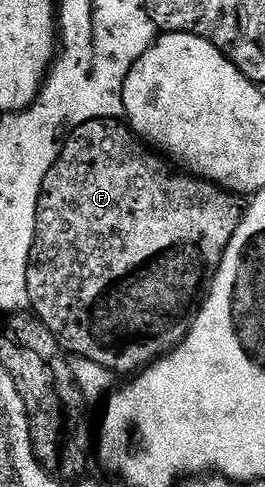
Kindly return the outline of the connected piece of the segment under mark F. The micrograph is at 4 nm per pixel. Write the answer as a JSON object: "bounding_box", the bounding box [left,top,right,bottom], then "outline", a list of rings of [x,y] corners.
{"bounding_box":[27,118,241,376],"outline":[[[100,118],[83,124],[65,139],[60,156],[55,160],[51,172],[47,172],[47,180],[43,180],[37,205],[35,240],[27,268],[27,292],[32,313],[54,334],[62,351],[68,352],[73,358],[95,360],[95,364],[103,364],[103,368],[110,370],[114,376],[140,374],[157,359],[173,353],[193,327],[193,321],[201,311],[201,305],[205,303],[219,272],[219,264],[227,252],[227,244],[231,244],[231,236],[235,236],[235,228],[239,228],[241,223],[241,202],[238,195],[223,190],[220,186],[214,186],[213,183],[188,173],[178,172],[164,157],[158,156],[138,138],[124,121]]]}

